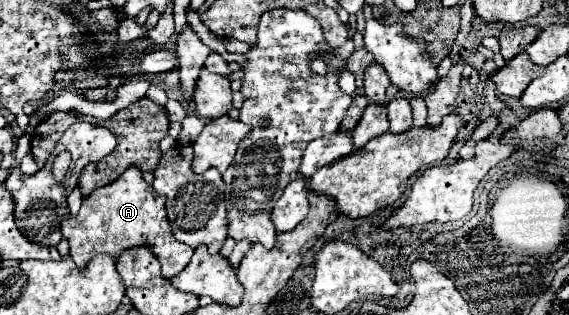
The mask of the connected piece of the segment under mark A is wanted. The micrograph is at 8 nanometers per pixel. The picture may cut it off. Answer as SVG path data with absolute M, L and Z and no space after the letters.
M130 166L112 184L96 188L90 196L84 198L80 212L66 218L60 226L64 238L70 242L70 256L76 266L84 268L98 254L110 254L118 258L122 250L146 244L154 248L154 254L162 264L164 278L172 278L182 272L182 268L186 268L186 264L190 262L194 250L174 240L164 202L166 198L154 192L154 188L142 178L142 172L136 166Z

